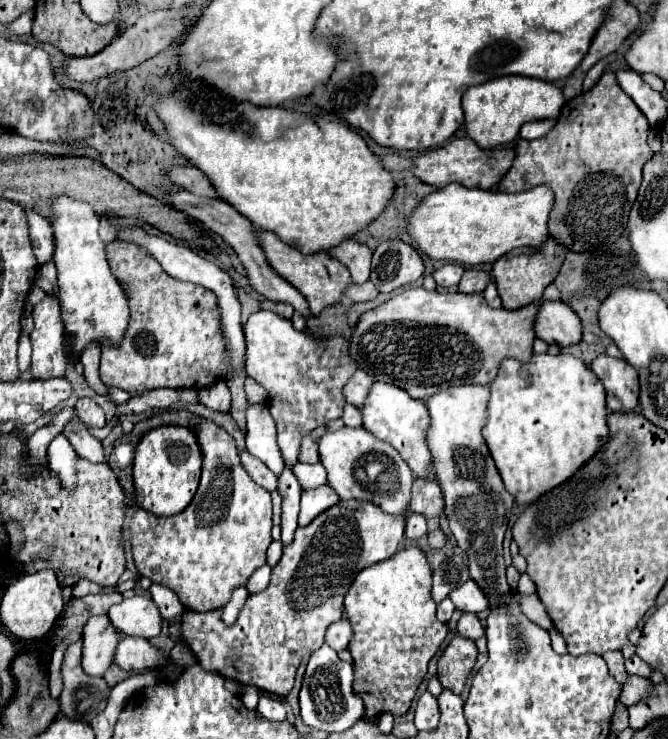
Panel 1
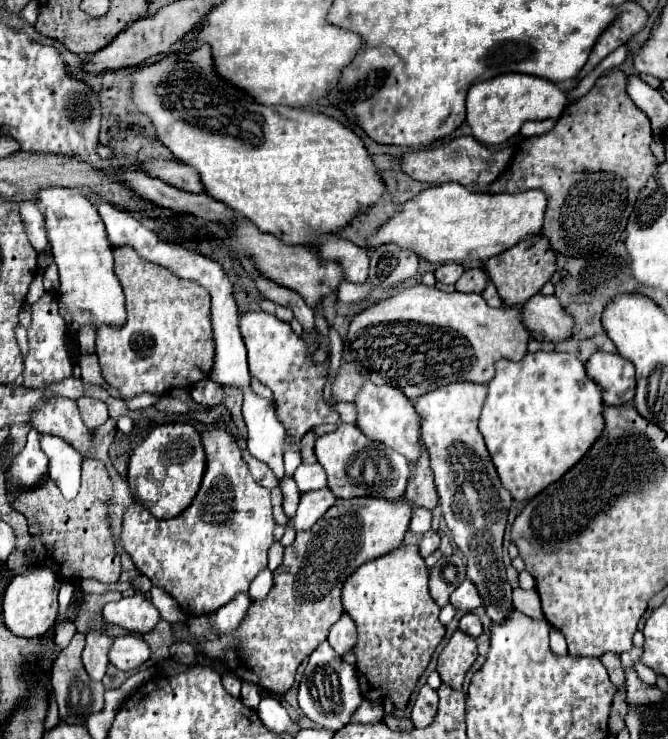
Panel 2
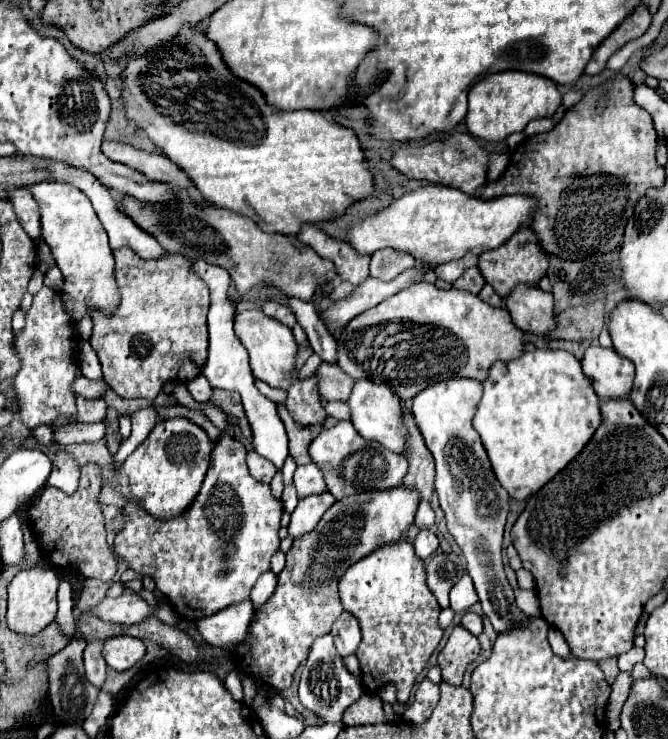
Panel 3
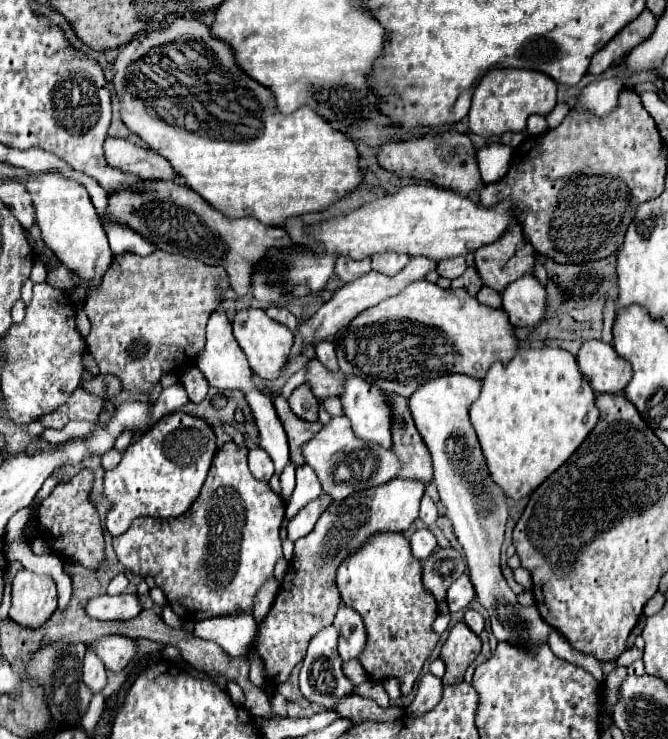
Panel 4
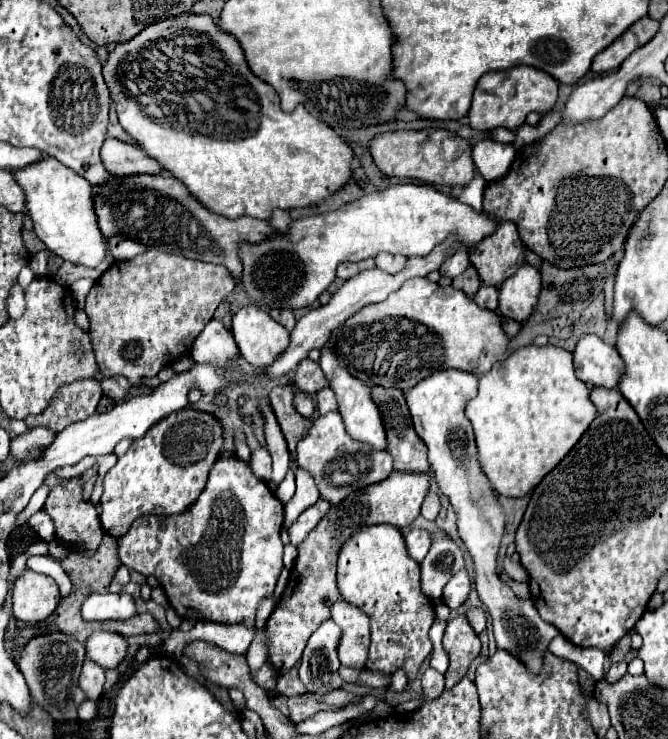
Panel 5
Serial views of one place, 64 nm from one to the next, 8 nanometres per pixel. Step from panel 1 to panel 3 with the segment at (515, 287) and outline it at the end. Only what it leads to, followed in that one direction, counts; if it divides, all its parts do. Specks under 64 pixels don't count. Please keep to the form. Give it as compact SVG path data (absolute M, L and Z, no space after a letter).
M520 228L514 232L512 240L504 242L502 246L498 246L494 250L482 252L482 256L478 258L478 270L482 272L486 284L490 284L502 298L506 298L508 292L520 282L538 284L538 280L548 270L548 256L540 248L534 232L530 232L530 228Z

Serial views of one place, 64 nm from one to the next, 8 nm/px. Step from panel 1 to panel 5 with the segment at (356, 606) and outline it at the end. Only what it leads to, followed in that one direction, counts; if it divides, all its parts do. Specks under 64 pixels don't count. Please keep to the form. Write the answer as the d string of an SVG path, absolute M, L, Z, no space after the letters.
M390 524L364 526L354 532L342 546L338 556L338 590L344 600L362 608L370 616L372 642L368 652L366 668L394 674L398 668L404 668L408 680L414 680L420 664L432 652L432 642L428 640L428 630L434 624L434 602L420 590L420 566L416 560L406 556L402 532Z

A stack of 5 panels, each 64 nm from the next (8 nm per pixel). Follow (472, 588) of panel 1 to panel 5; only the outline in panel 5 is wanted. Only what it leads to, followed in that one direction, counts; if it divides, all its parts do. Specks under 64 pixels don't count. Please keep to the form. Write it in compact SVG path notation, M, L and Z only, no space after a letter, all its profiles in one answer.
M462 568L458 574L454 574L448 584L444 586L444 594L442 594L442 600L444 604L454 610L458 608L466 598L468 598L468 592L472 588L472 582L470 582L470 574Z

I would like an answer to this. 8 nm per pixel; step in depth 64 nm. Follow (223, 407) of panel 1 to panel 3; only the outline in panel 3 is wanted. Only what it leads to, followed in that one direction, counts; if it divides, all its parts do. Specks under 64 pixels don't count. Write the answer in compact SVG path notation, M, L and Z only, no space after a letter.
M198 374L198 376L192 378L192 380L188 380L188 382L186 382L186 388L188 388L188 392L192 394L192 398L194 398L196 402L208 402L210 396L212 396L212 388L210 388L208 380L204 380L202 374Z

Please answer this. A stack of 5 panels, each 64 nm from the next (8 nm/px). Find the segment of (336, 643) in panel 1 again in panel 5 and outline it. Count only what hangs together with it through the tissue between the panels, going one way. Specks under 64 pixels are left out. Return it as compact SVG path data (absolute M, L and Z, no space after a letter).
M336 600L332 606L332 620L342 628L342 640L338 646L338 658L348 668L364 668L370 646L370 618L358 606Z

